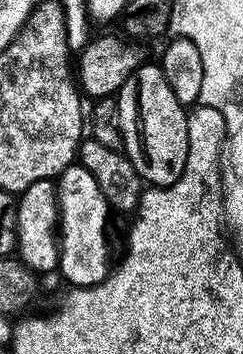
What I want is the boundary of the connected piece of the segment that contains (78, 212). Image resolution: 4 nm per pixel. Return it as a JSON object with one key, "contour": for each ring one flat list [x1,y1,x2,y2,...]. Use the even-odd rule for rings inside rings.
{"contour":[[73,164,58,179,60,191,60,268,63,281,72,288,91,288,100,286,107,280,113,269,112,250,108,247,108,217,114,214,108,205,102,188,86,172,86,168]]}

